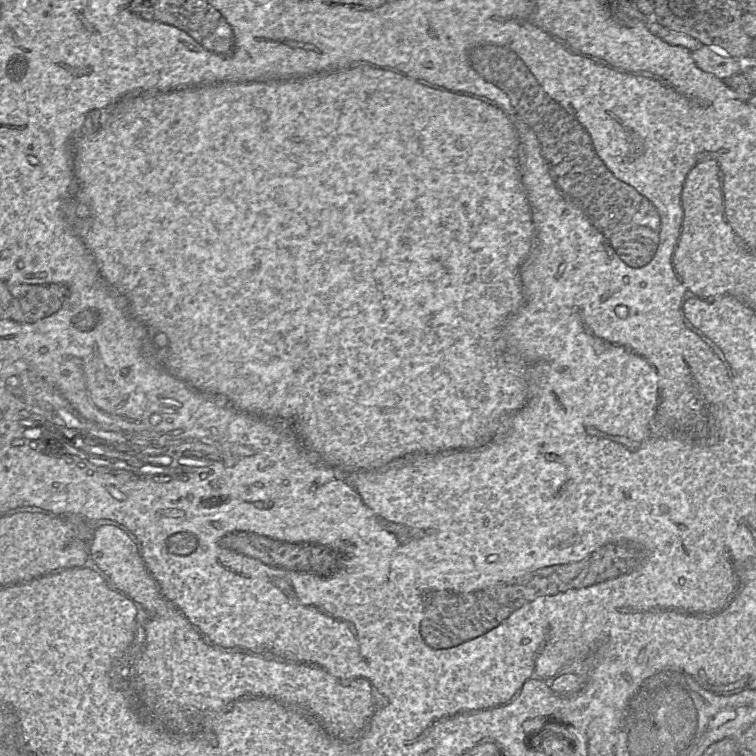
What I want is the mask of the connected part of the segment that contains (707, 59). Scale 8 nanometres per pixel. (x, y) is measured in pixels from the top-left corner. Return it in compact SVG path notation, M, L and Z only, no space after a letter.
M702 45L691 51L695 64L703 71L713 74L723 81L741 72L743 63L721 52L718 46Z

